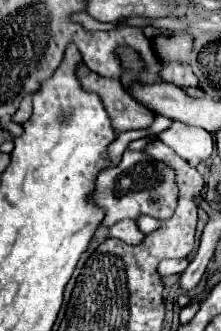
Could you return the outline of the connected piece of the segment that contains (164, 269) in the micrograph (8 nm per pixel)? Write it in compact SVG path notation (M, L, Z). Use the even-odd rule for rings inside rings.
M187 258L182 259L165 259L160 262L160 274L168 276L168 274L181 274L189 265Z

